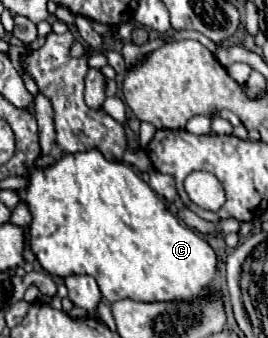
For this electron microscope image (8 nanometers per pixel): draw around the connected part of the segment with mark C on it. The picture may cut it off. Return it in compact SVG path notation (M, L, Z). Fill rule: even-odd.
M93 148L77 154L63 154L47 168L31 166L27 182L25 204L33 218L27 230L29 246L49 274L61 278L89 274L97 280L103 298L109 302L123 298L141 302L193 300L211 294L217 266L213 248L197 236L195 230L187 228L131 166L109 162Z

